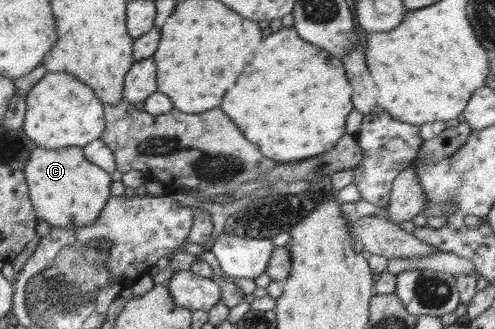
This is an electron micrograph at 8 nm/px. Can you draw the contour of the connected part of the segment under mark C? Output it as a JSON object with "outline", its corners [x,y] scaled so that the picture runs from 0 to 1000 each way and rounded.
{"outline":[[[73,441],[46,517],[77,666],[113,693],[174,693],[194,675],[222,593],[224,529],[174,486],[162,447],[101,456]]]}

